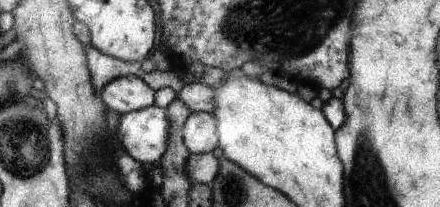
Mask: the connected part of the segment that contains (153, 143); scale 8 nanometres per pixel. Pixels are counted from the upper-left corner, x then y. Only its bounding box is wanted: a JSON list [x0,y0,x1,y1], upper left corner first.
[118,105,170,164]

